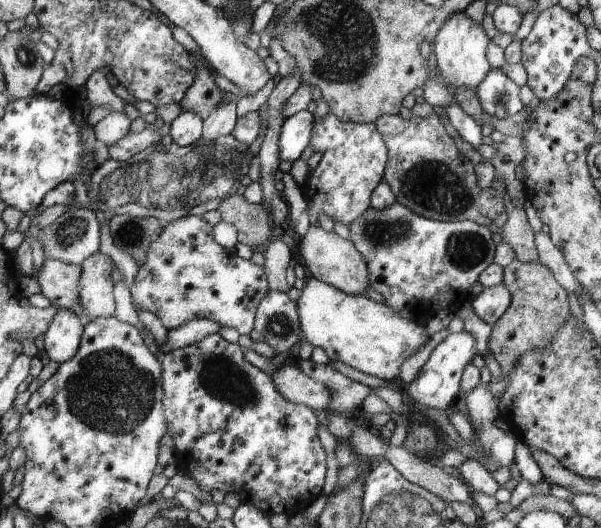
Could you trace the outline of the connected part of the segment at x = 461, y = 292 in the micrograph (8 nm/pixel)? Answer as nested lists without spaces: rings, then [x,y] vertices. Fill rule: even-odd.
[[[398,203],[391,204],[389,208],[383,208],[383,210],[373,210],[373,208],[370,207],[363,216],[359,216],[355,222],[351,222],[351,225],[349,225],[348,228],[350,231],[349,241],[353,242],[353,245],[363,256],[363,259],[367,264],[371,289],[375,290],[375,292],[379,292],[379,294],[385,298],[386,305],[388,305],[393,311],[398,311],[400,313],[401,310],[408,310],[415,319],[431,318],[440,310],[448,310],[453,315],[456,315],[465,303],[472,301],[469,294],[469,288],[471,288],[475,282],[478,282],[479,276],[483,273],[483,270],[494,262],[494,254],[496,252],[496,245],[492,239],[492,227],[485,227],[469,220],[435,221],[427,219],[423,216],[414,214],[411,210],[408,210],[405,206]]]

